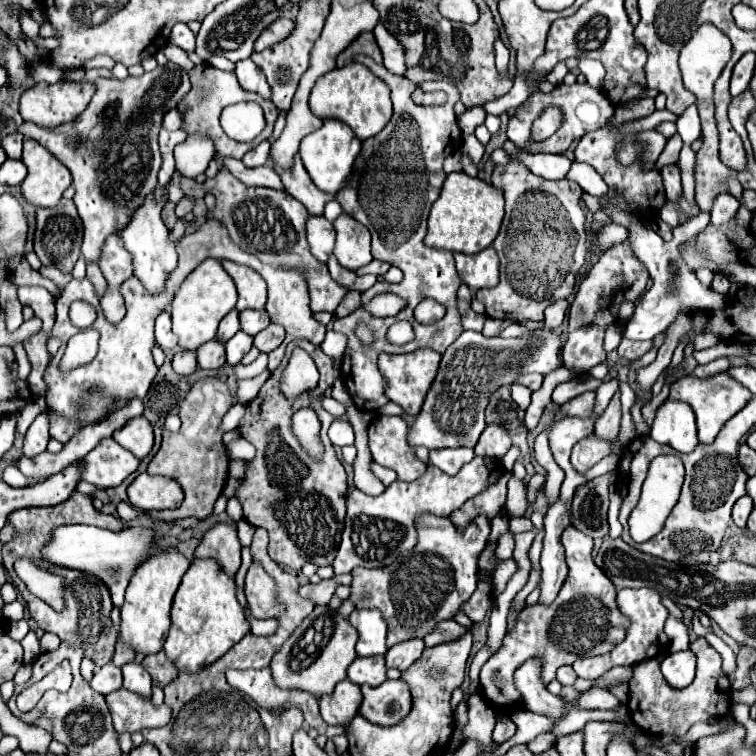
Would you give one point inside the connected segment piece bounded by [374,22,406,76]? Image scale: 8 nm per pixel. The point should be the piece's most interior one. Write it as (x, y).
(393, 53)

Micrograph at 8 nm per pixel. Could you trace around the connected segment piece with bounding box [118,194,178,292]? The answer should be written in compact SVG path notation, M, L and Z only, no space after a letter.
M148 194L148 198L144 200L144 204L136 210L136 214L130 218L130 222L124 226L124 230L118 232L118 236L124 240L126 250L132 256L132 266L134 266L134 276L138 276L138 280L148 288L148 290L162 290L166 276L176 268L176 250L174 244L168 244L168 228L164 226L160 212L164 208L166 200L158 200L154 194Z

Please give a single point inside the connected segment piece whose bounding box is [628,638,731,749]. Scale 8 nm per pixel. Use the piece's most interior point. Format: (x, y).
(659, 710)

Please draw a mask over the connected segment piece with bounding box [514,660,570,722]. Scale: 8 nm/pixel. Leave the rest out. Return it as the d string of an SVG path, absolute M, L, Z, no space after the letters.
M540 660L524 662L514 674L514 682L520 694L524 696L524 706L530 712L548 716L554 722L568 714L570 704L562 696L550 694L546 686L540 682Z

